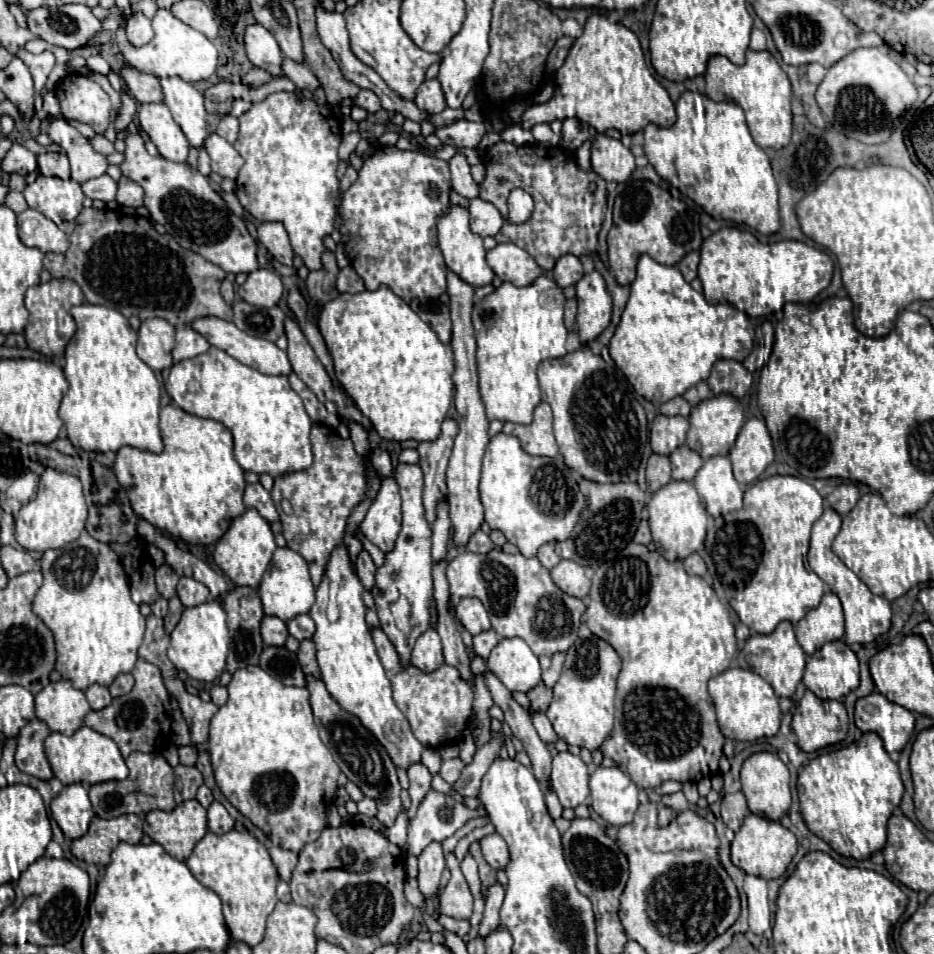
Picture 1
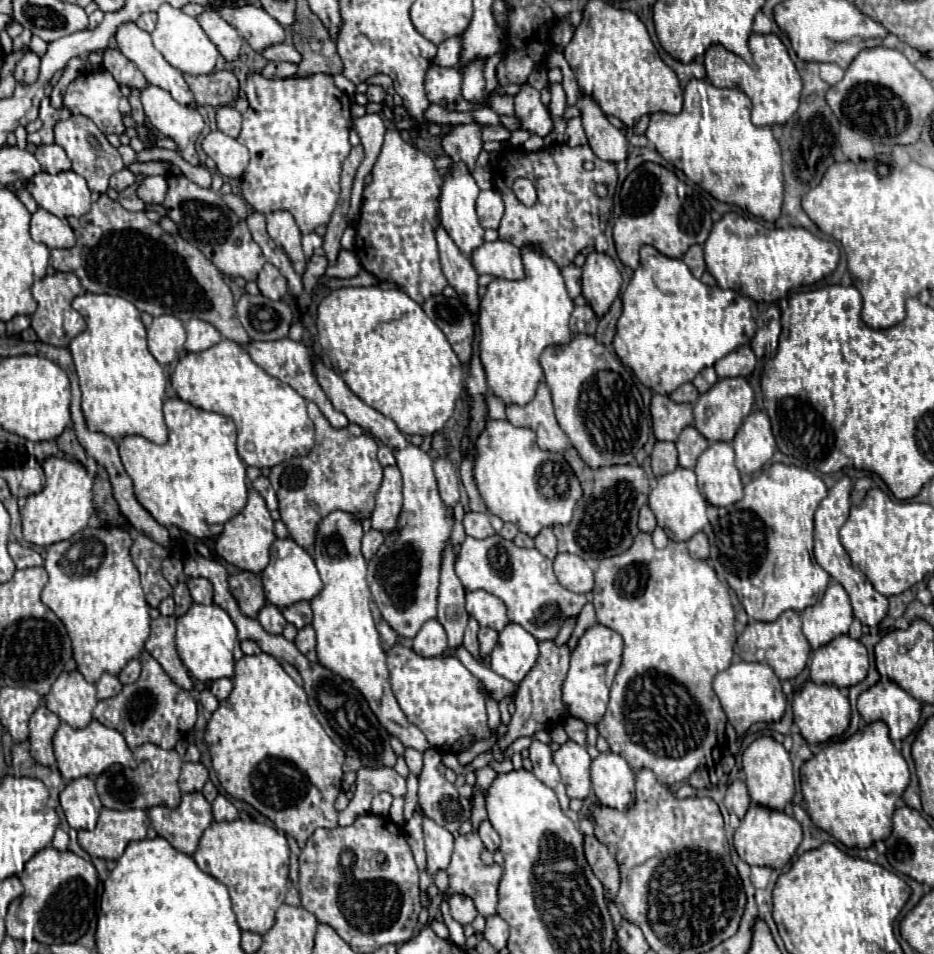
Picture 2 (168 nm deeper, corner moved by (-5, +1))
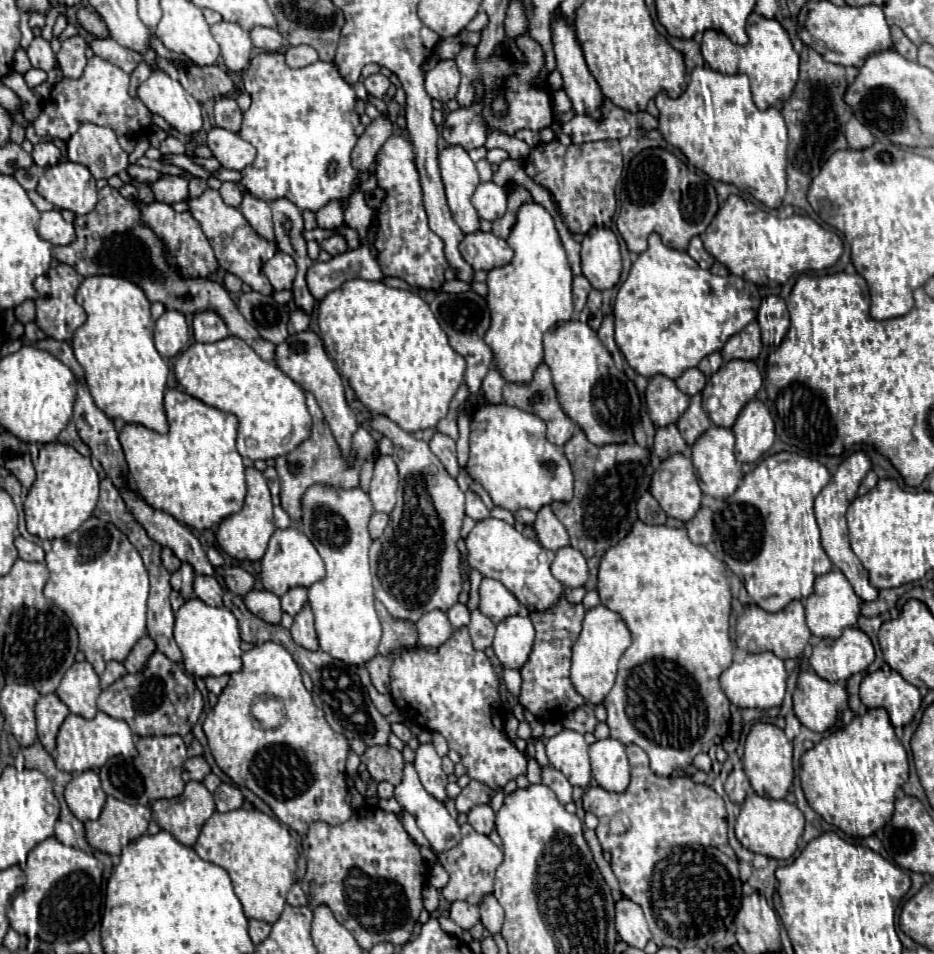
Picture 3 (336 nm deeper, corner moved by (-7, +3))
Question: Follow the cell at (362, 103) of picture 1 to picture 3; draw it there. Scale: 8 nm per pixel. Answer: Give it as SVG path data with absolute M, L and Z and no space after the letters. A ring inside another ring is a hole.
M377 73L377 75L367 77L367 79L363 81L363 85L365 85L365 89L367 89L367 93L369 93L369 95L373 95L373 97L381 99L381 97L387 93L387 89L389 89L389 79L387 79L385 75Z

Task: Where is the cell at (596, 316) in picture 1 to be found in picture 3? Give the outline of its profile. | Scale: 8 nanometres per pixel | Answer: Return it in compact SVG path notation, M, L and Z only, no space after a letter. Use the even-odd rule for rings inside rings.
M591 229L581 243L581 269L593 289L605 291L621 277L621 253L611 229Z

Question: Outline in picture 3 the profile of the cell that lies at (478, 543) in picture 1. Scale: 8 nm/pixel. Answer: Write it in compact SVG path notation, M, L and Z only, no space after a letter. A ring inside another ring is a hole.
M467 491L465 497L467 497L467 509L465 509L467 517L471 517L473 521L483 521L489 517L489 509L483 505L483 501L473 491Z

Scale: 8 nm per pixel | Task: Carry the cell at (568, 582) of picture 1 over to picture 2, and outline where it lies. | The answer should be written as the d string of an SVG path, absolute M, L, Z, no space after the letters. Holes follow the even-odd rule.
M559 553L553 559L557 581L573 593L589 593L593 589L593 571L585 559L571 553Z

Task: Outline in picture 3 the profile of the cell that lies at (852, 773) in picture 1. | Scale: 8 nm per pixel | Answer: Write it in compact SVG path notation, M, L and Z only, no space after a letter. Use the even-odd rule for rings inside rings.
M869 709L863 717L855 717L847 727L841 727L823 737L821 743L803 753L799 773L803 793L813 811L817 811L827 823L839 827L845 835L855 839L871 837L877 829L885 827L887 821L891 821L895 809L895 793L907 781L907 777L909 777L907 753L901 741L895 737L893 725L885 709Z

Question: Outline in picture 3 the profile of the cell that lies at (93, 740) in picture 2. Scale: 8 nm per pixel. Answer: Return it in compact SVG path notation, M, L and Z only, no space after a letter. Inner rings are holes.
M101 711L93 719L83 719L79 715L67 715L67 719L63 721L59 735L57 735L57 753L55 753L55 763L61 771L67 771L71 775L83 773L87 769L103 767L107 763L107 759L111 759L115 755L137 757L137 749L133 745L133 735L125 721L113 719Z

